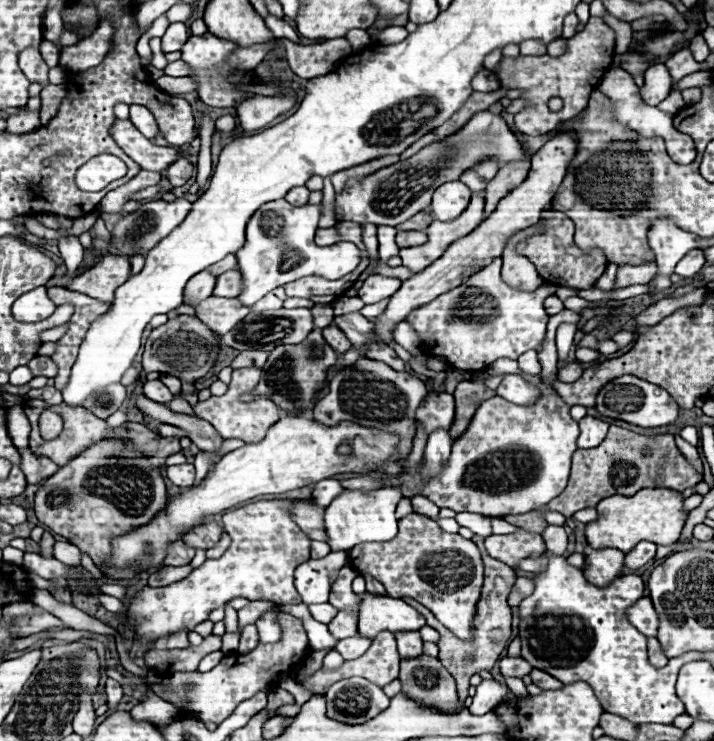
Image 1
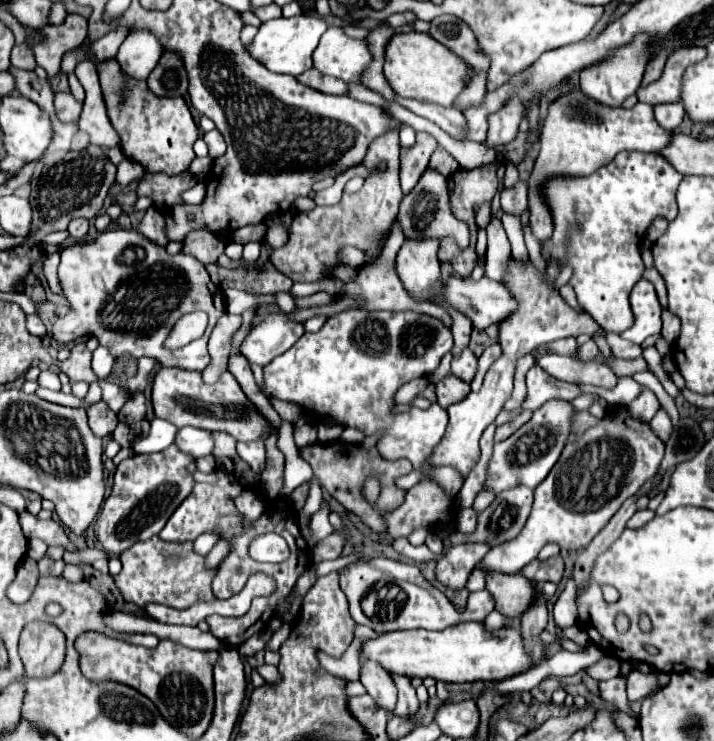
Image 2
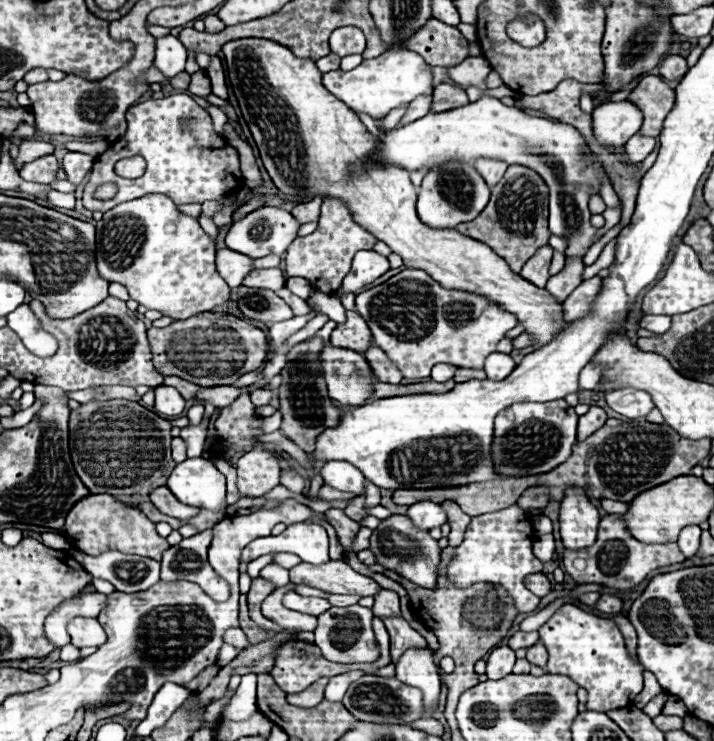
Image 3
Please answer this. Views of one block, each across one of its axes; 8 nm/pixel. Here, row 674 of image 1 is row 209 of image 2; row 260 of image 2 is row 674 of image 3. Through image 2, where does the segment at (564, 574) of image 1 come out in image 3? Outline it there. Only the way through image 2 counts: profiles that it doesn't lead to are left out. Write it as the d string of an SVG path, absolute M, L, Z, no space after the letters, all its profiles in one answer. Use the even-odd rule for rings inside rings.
M564 604L538 632L550 654L546 666L548 674L570 676L578 686L586 688L588 710L608 712L628 708L642 690L644 666L634 658L630 660L624 636L614 620L598 618L580 610L578 606Z

